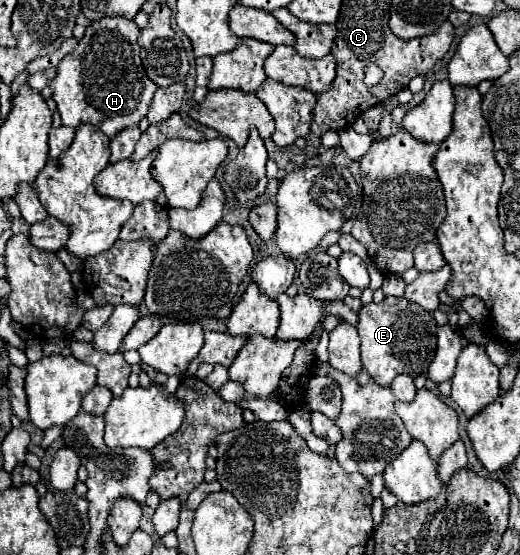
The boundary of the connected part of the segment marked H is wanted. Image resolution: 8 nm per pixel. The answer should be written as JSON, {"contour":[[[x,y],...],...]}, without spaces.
{"contour":[[[116,16],[102,18],[98,22],[92,22],[86,28],[82,40],[78,42],[78,48],[74,52],[70,52],[70,56],[64,56],[64,60],[56,68],[56,78],[50,80],[52,98],[58,106],[64,126],[76,128],[78,124],[86,122],[86,124],[98,126],[106,136],[112,138],[120,130],[124,130],[128,126],[136,126],[140,122],[140,118],[146,116],[148,104],[158,86],[144,72],[144,66],[140,60],[140,46],[136,42],[138,36],[140,36],[140,28],[136,26],[134,20],[116,18]]]}

